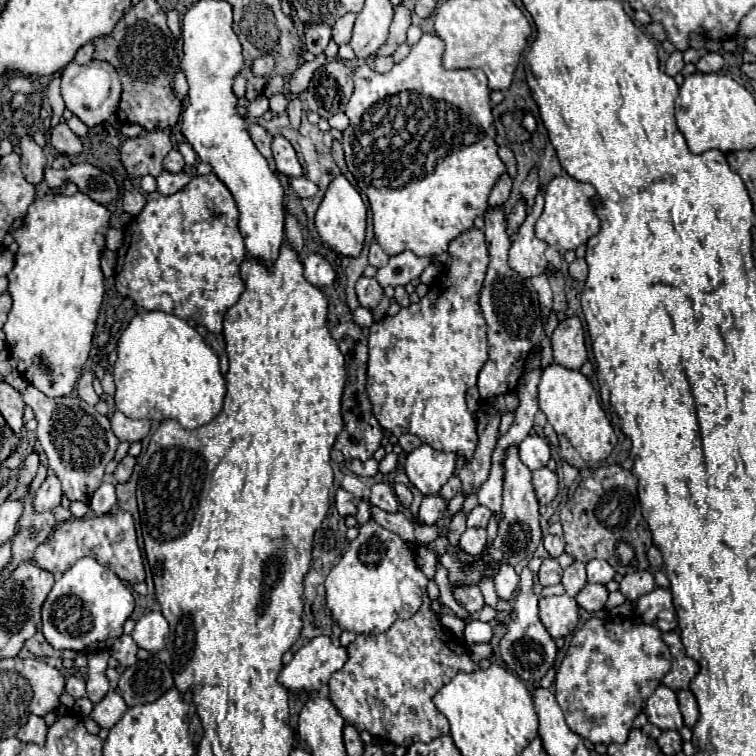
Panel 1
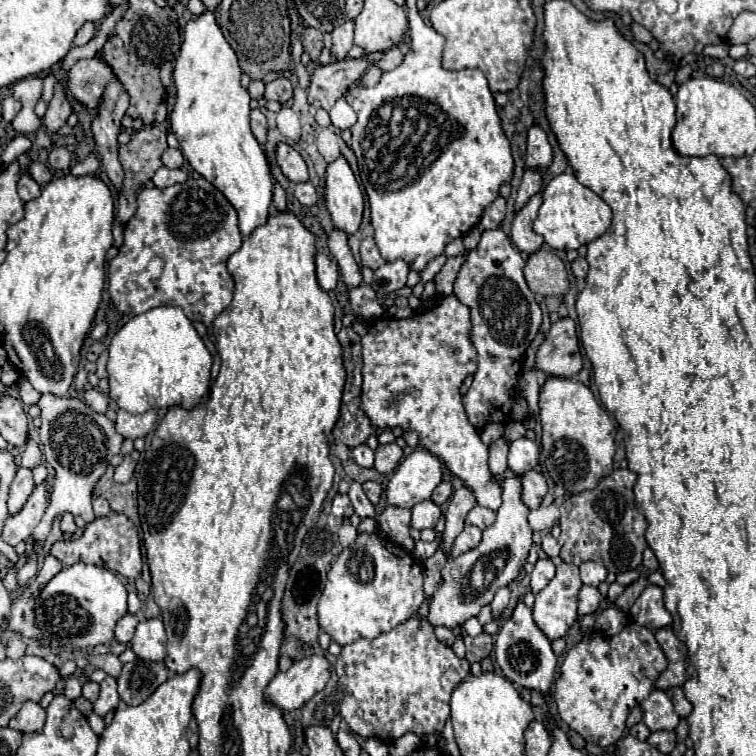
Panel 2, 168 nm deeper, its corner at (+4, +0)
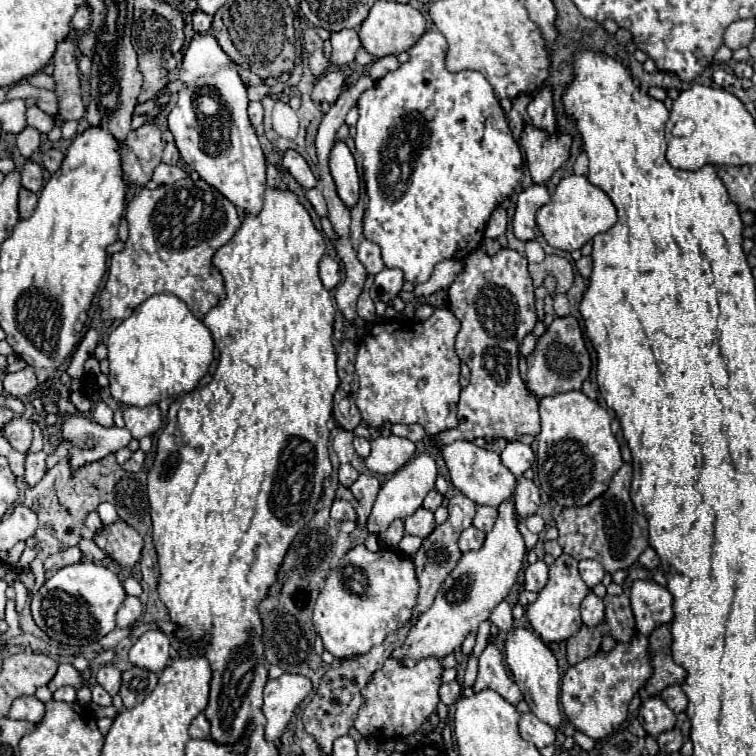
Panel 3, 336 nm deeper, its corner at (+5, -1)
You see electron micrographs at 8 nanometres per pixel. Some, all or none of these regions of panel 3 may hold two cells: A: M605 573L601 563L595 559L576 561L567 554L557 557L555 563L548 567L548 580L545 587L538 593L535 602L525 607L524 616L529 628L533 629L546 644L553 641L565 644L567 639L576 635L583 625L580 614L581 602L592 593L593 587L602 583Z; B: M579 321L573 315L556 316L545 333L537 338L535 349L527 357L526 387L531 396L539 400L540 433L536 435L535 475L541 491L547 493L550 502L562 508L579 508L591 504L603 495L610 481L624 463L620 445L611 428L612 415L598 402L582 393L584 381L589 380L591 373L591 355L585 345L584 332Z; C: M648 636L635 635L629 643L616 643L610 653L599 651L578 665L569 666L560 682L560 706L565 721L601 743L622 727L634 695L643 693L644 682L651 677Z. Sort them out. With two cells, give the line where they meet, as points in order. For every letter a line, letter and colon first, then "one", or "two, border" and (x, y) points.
A: two, border (578, 561), (577, 569), (580, 578), (592, 589)
B: two, border (580, 391), (568, 390), (554, 395), (543, 396), (539, 400)
C: one

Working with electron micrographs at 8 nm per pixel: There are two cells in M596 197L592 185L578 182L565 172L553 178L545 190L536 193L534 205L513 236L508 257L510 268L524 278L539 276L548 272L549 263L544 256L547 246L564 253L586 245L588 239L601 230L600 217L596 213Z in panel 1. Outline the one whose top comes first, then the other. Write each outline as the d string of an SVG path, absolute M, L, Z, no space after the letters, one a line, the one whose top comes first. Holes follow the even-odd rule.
M563 172L553 178L545 188L545 205L541 216L535 224L536 237L552 246L560 253L576 250L586 245L589 238L601 230L600 217L596 213L597 193L592 185L578 180Z
M545 191L536 193L535 202L518 231L513 236L508 263L512 270L524 278L548 272L549 263L544 253L548 244L536 237L535 224L545 205Z

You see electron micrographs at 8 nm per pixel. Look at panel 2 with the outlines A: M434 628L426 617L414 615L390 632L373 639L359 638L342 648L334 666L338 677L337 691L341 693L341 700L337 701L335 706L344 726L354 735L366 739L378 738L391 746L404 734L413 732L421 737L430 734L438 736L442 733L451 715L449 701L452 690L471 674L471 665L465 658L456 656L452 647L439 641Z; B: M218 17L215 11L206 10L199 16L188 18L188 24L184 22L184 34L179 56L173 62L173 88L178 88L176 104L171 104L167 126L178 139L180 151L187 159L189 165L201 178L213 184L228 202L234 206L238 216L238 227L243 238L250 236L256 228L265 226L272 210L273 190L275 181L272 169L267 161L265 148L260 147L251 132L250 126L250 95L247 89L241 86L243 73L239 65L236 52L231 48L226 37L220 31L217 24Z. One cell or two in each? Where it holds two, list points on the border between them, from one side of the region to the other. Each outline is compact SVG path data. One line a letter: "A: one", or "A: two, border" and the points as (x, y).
A: one
B: one

